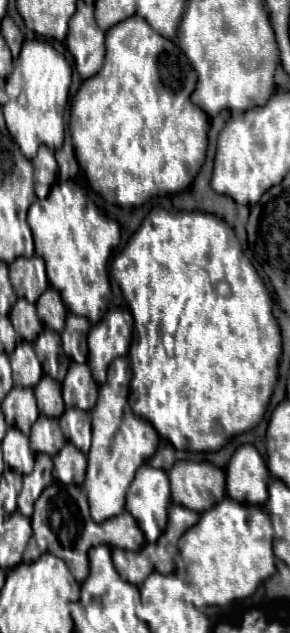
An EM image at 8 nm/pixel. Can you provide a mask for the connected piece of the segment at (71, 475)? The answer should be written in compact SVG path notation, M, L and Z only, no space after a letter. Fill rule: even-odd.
M66 443L54 457L54 477L60 483L82 483L86 475L86 457L72 445Z

